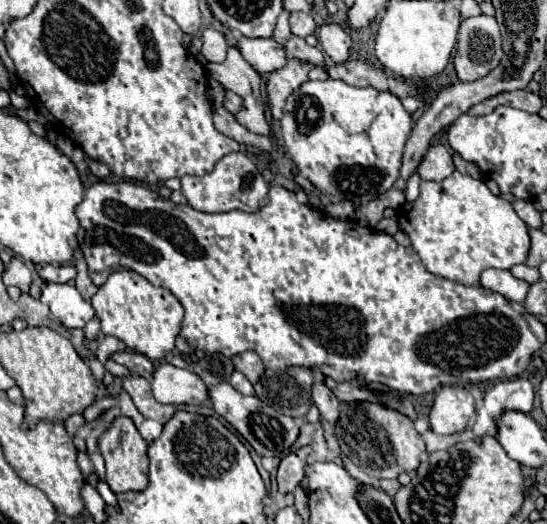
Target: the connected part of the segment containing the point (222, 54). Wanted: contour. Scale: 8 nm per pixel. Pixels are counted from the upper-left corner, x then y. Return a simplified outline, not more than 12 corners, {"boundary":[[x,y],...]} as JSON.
{"boundary":[[206,28],[202,32],[202,54],[208,62],[226,58],[222,32]]}

